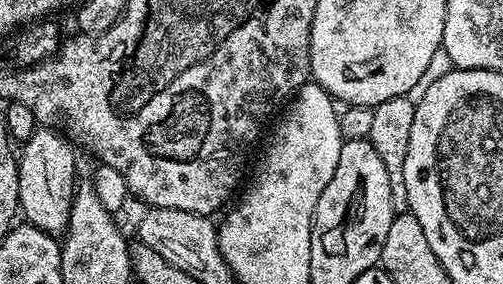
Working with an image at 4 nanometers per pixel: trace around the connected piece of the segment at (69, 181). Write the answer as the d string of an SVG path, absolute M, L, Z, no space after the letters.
M37 127L32 132L32 138L23 142L21 149L24 150L19 150L16 166L18 171L18 199L20 200L18 209L22 217L24 213L23 220L27 224L38 227L43 233L60 235L67 230L70 211L72 210L74 186L77 184L76 153L72 150L73 142L71 140L68 142L62 134L55 133L54 130L55 128L52 127Z

